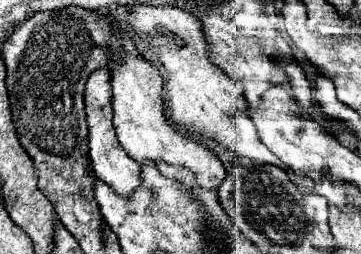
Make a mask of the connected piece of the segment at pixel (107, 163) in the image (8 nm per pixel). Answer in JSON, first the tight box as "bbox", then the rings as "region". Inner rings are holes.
{"bbox":[84,69,140,195],"region":[[[98,69],[90,75],[84,91],[84,103],[86,103],[86,119],[88,119],[88,131],[90,131],[90,159],[94,173],[108,183],[118,195],[132,195],[132,191],[140,185],[140,165],[128,157],[124,147],[120,147],[120,141],[116,139],[116,131],[112,127],[112,99],[110,99],[110,87],[108,87],[108,71]]]}

